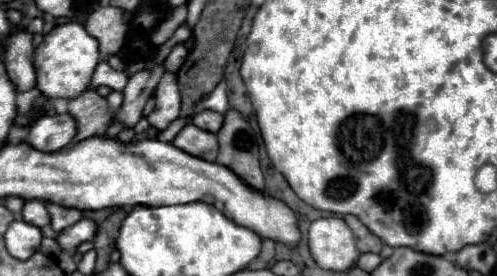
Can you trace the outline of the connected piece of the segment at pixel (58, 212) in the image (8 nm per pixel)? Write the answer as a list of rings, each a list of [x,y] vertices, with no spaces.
[[[46,202],[46,208],[50,212],[54,232],[60,232],[62,228],[68,228],[82,218],[82,212],[76,210],[76,208],[66,208],[66,206],[60,206],[60,204],[54,204],[54,202]]]

